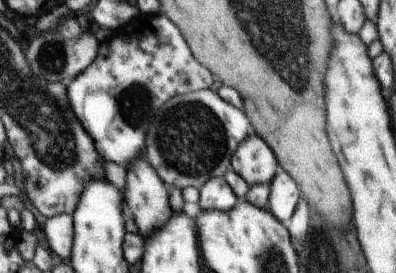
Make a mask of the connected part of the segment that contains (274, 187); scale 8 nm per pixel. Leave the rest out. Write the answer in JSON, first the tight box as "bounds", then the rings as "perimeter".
{"bounds":[268,169,301,225],"perimeter":[[[280,169],[276,171],[269,183],[268,211],[281,222],[287,225],[289,217],[294,213],[294,208],[301,199],[297,183]]]}

